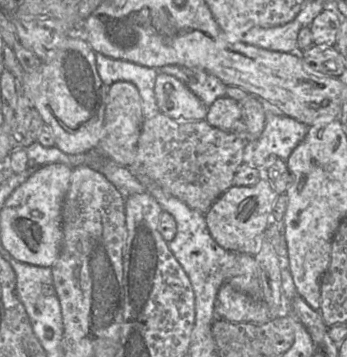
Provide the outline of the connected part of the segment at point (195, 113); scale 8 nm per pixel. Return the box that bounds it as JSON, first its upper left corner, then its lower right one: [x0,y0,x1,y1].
[154,73,208,120]

